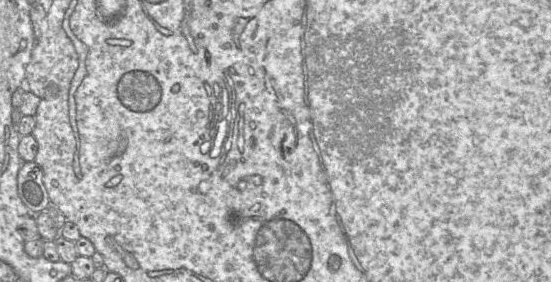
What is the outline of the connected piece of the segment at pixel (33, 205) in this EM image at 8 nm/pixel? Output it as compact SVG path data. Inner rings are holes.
M34 161L23 162L18 172L18 195L23 204L33 213L44 212L50 198L44 184L42 168Z

